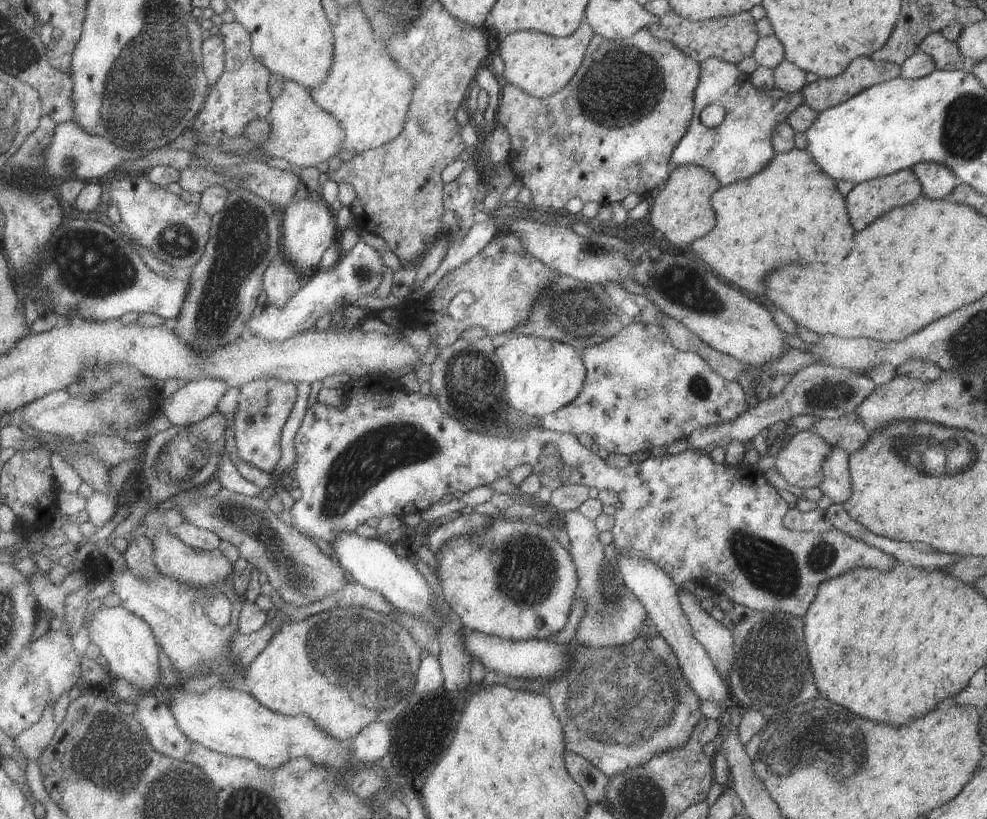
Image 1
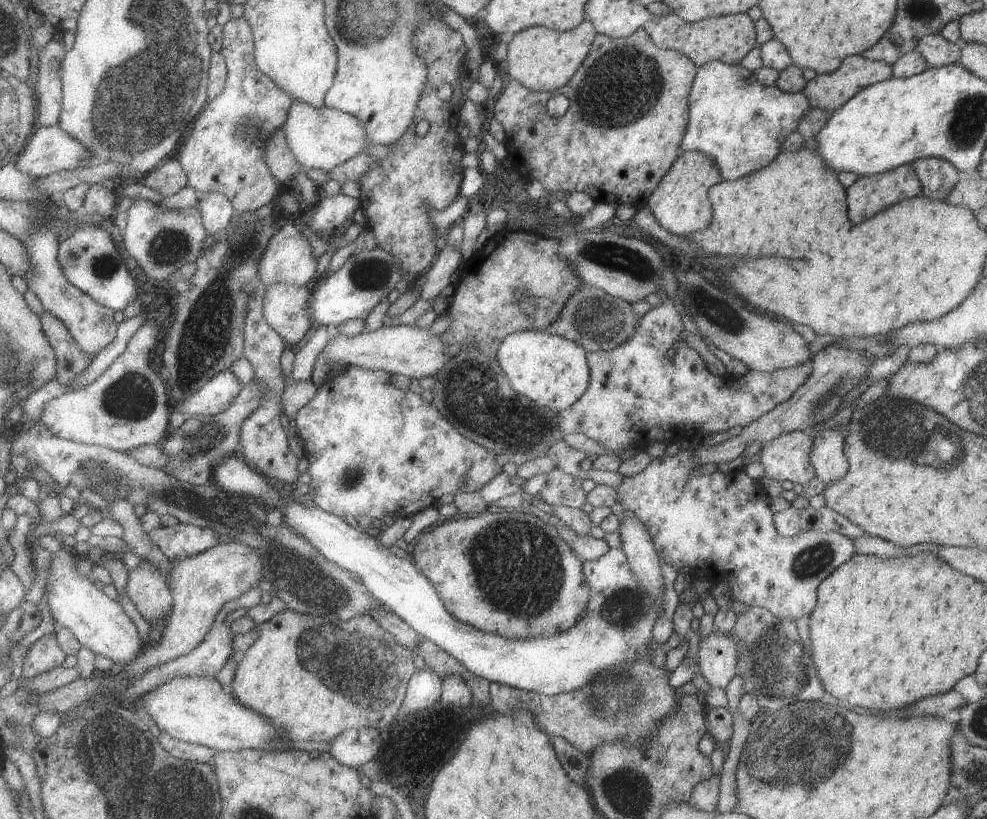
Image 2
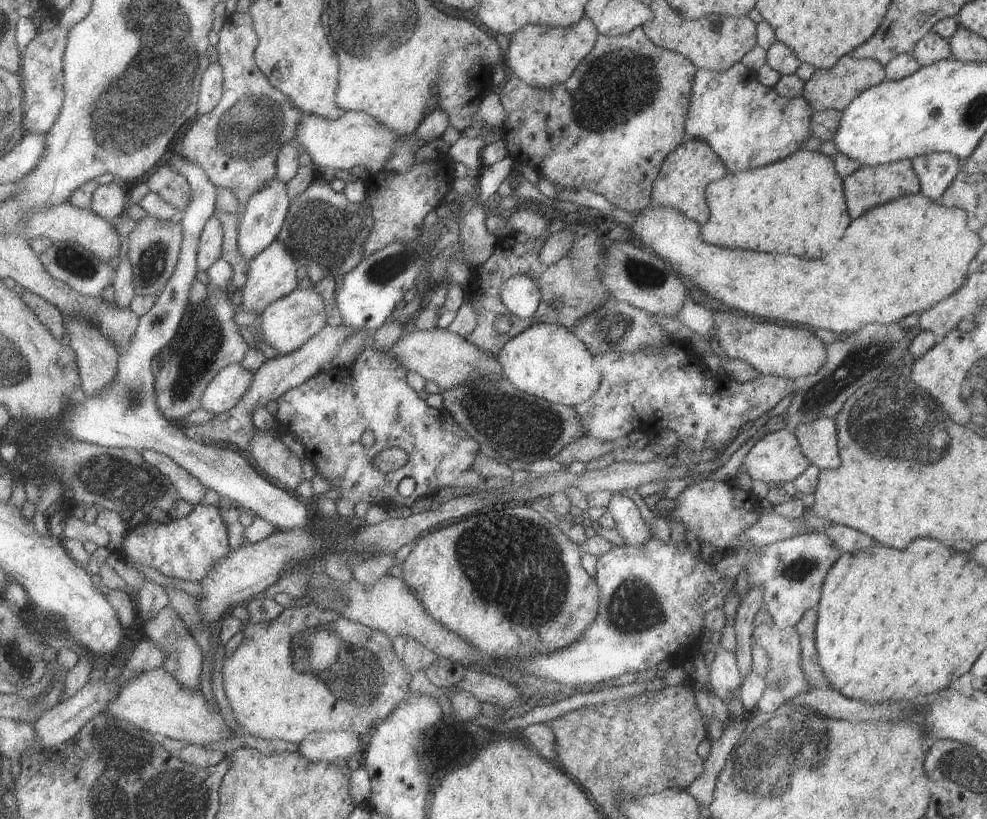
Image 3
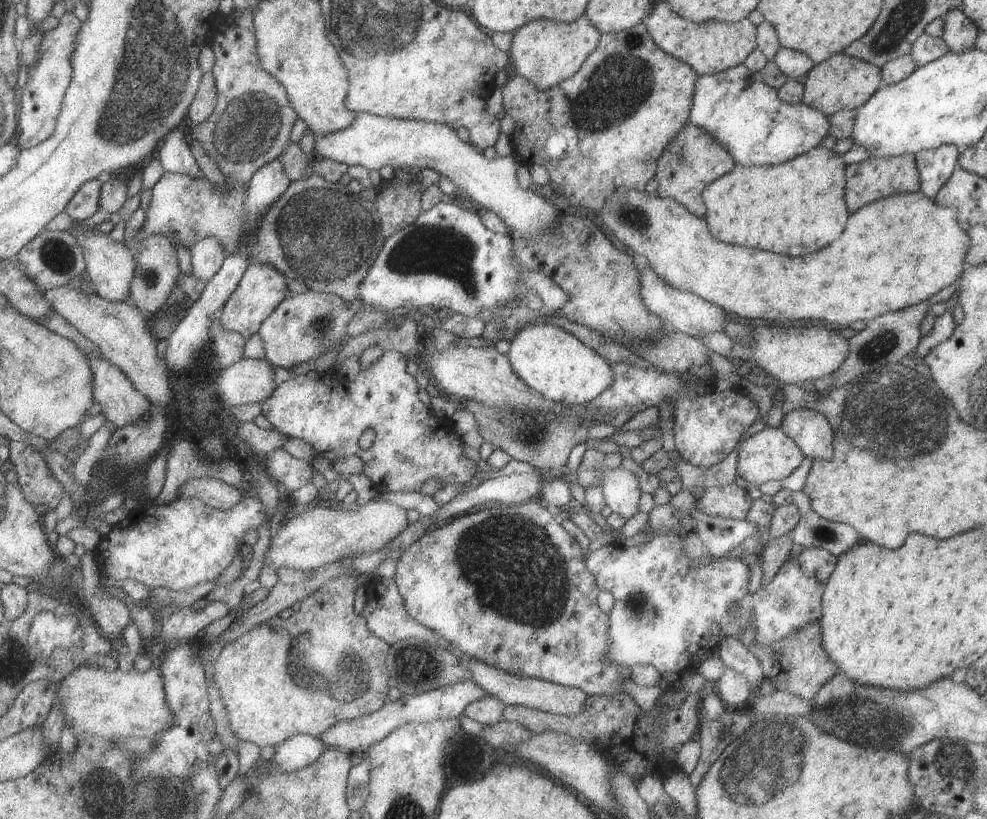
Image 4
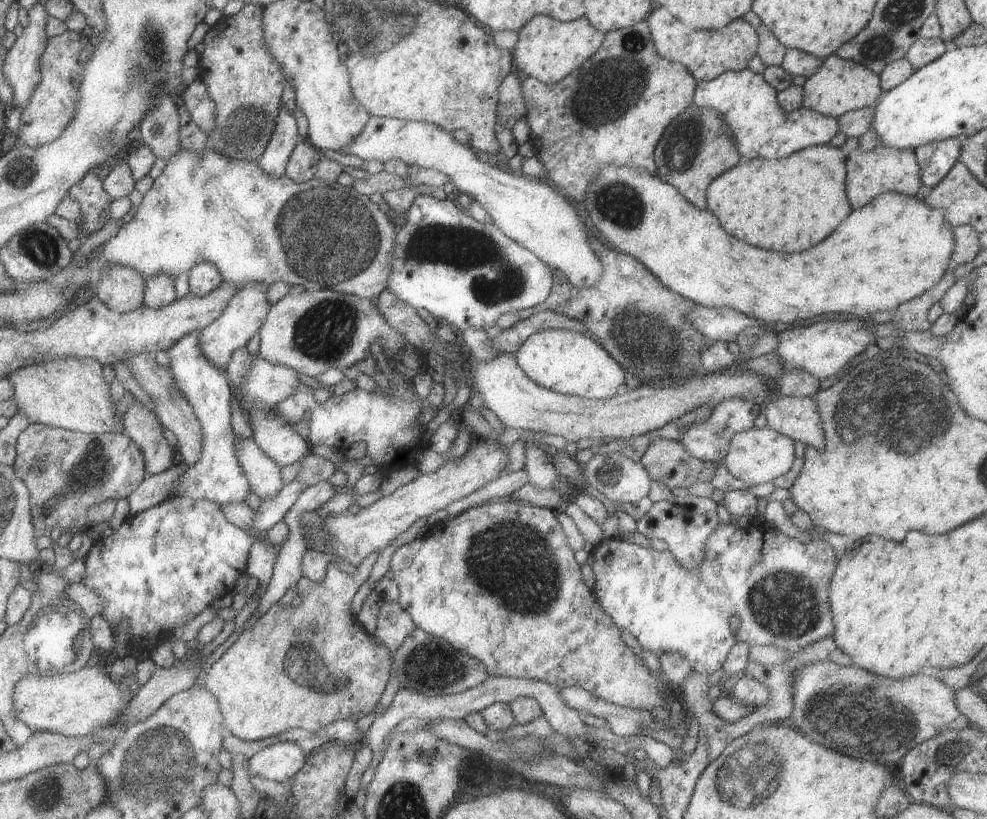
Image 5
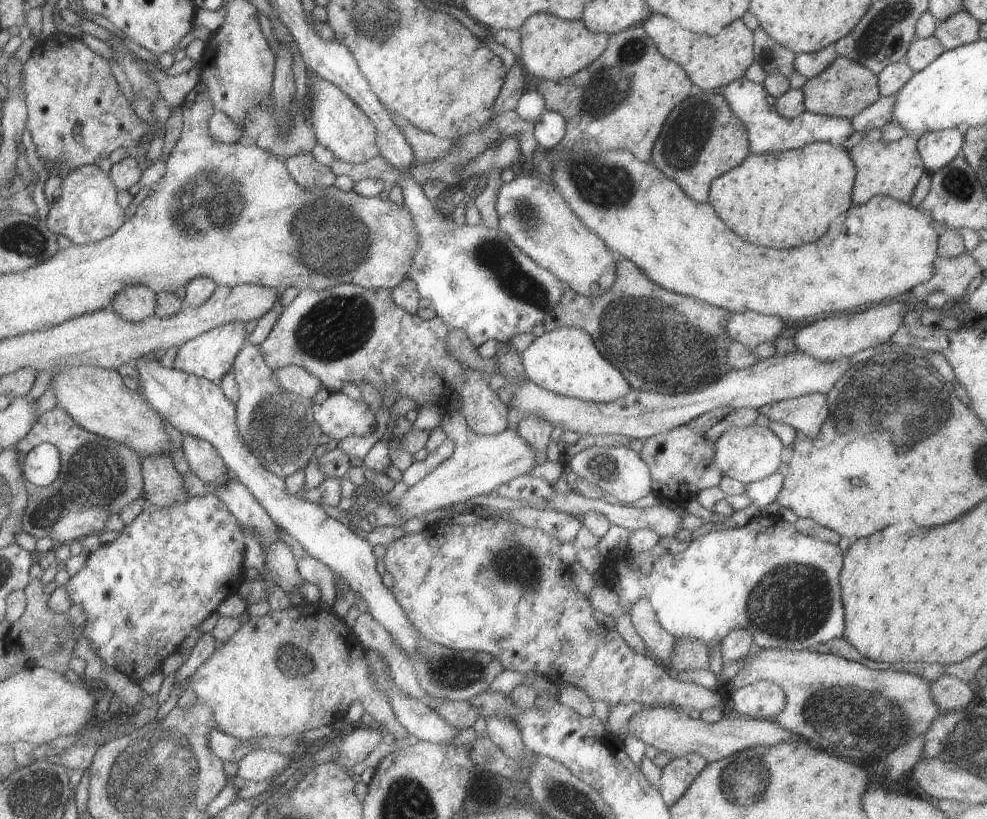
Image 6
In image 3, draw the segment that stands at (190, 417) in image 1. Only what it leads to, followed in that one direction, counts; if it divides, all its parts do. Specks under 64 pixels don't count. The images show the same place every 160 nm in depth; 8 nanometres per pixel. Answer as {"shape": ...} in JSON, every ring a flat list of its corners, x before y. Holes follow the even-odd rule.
{"shape":[[239,363,228,364,213,376,204,388,200,407,214,415,233,408,246,394,254,372,243,368]]}

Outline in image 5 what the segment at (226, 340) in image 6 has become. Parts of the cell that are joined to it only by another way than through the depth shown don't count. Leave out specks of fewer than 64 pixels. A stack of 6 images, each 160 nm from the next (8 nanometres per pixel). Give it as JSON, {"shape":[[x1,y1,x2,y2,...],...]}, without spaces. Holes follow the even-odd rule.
{"shape":[[259,282,241,285,239,290,227,300,223,312,217,316,210,324,207,324,201,332,199,332,199,350,203,356,207,356,207,360,211,360,211,364,215,364,215,368,225,371,225,366,229,362,229,356,233,350,247,345,249,338,258,332,265,321,267,312,272,304,266,299,266,290,262,290]]}

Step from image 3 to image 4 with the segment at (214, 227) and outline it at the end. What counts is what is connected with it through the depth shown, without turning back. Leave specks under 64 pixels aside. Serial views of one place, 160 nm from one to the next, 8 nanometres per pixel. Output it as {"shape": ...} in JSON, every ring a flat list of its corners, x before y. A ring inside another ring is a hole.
{"shape":[[205,237,189,247,191,274,204,284,219,270,226,257,217,239]]}

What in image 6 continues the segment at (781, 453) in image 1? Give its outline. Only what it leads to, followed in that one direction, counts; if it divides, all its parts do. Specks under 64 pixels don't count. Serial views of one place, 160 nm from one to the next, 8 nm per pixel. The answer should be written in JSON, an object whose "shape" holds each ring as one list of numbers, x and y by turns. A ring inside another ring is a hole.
{"shape":[[747,425,727,429,712,444,714,451,713,464,720,470,723,477,729,477,741,484,761,480,771,473,778,472,781,466,780,452,783,446,779,438,767,427]]}

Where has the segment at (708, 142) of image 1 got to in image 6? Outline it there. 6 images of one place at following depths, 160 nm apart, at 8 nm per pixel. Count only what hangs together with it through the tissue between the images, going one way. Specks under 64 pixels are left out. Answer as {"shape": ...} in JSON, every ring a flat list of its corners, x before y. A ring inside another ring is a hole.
{"shape":[[744,76,719,87,717,92,725,98,730,109,744,124,748,134,750,152,781,152,798,149,803,145,823,141,842,146,843,142,853,134,851,119,847,117,830,117,803,111,799,116,787,120,775,110,776,98,769,96,760,85,748,81]]}

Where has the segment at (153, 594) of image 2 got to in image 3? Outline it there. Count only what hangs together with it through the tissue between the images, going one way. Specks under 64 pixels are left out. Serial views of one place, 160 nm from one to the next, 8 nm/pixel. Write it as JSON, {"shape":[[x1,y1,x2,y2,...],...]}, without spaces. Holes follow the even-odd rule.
{"shape":[[167,604,160,609,149,622,145,621,144,633,149,641,155,643,166,654,161,668,167,674,174,677,183,688,189,690,200,688,199,674,201,674,201,660,204,656,192,634,171,605]]}

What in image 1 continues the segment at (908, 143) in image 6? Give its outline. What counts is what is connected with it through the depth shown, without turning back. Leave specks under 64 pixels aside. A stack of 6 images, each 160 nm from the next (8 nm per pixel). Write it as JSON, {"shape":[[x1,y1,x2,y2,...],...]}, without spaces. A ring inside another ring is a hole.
{"shape":[[904,168,887,176,857,183,844,197,847,212,849,212,849,222,855,230,863,230,867,224,871,224,871,220,875,220,883,212,897,206,903,206,903,204,915,200,921,194,921,185,910,168]]}

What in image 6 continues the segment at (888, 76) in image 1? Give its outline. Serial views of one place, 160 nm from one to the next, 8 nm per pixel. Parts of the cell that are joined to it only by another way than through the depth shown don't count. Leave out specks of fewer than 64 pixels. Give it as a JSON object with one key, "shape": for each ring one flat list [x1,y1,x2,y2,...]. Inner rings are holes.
{"shape":[[837,55,823,72,808,78,800,89,804,94,805,111,830,117,851,118,880,97,877,75,862,64,841,55]]}

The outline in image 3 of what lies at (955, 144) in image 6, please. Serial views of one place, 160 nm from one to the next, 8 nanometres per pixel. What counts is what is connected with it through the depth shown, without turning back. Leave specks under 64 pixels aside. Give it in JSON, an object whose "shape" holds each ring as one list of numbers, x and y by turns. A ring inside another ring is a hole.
{"shape":[[945,151,914,156,910,161,919,181,920,193,936,202,956,178,962,163]]}

